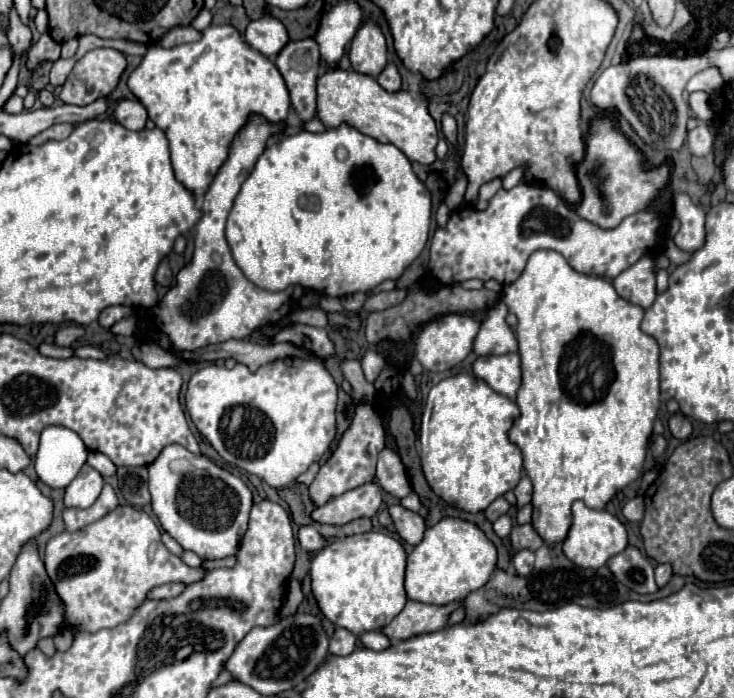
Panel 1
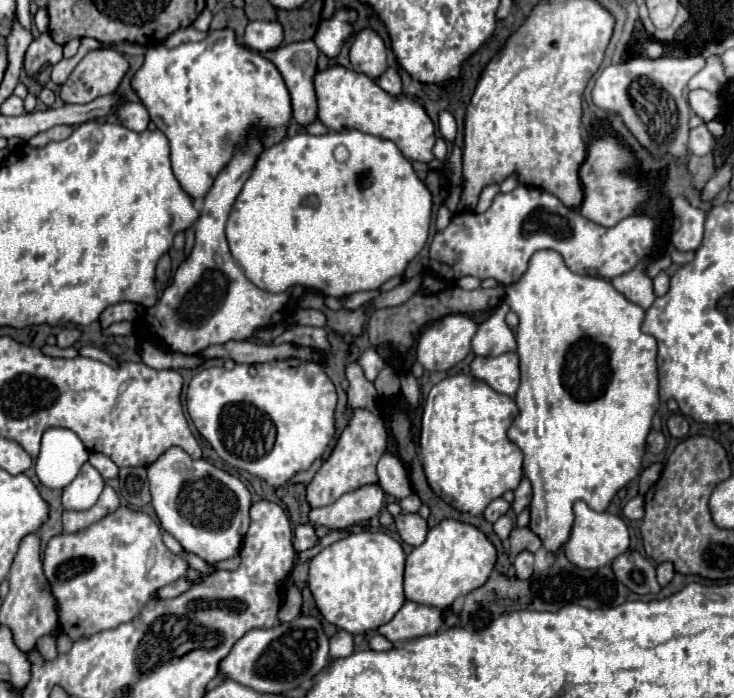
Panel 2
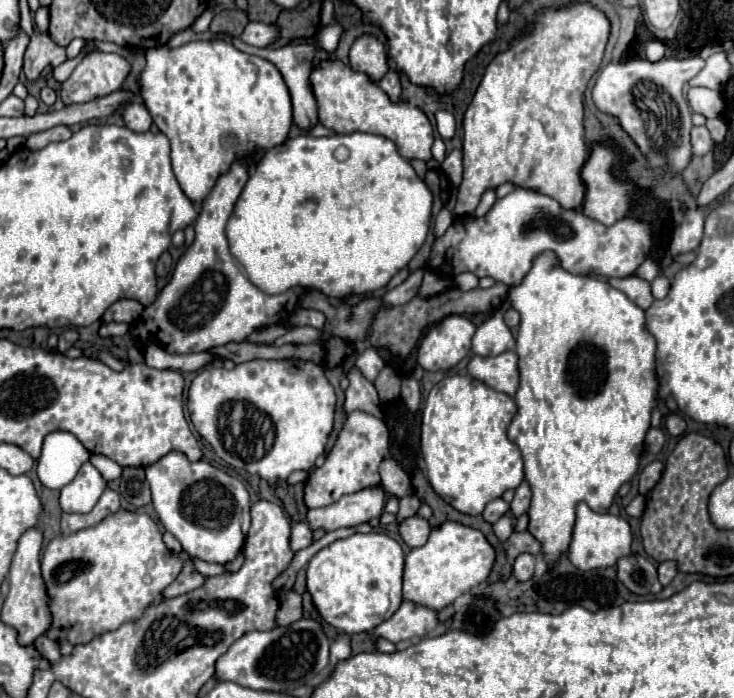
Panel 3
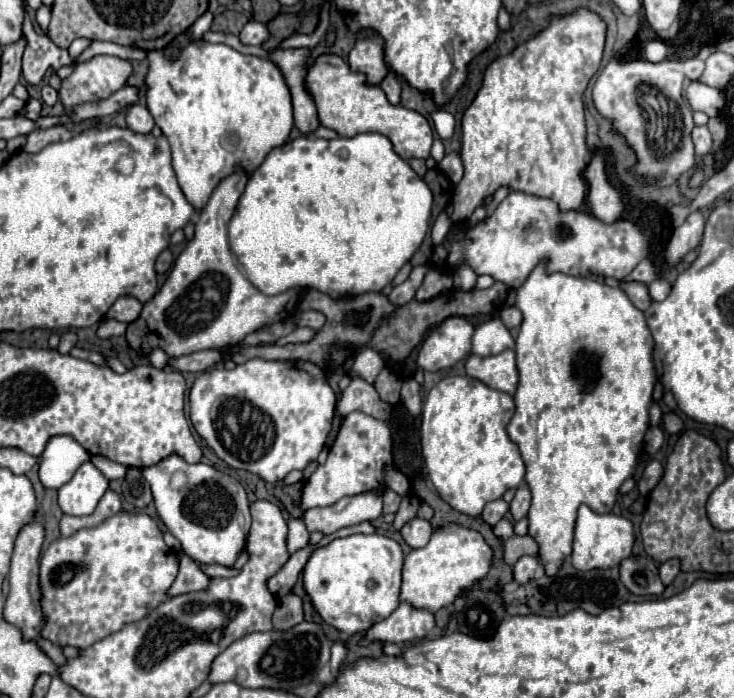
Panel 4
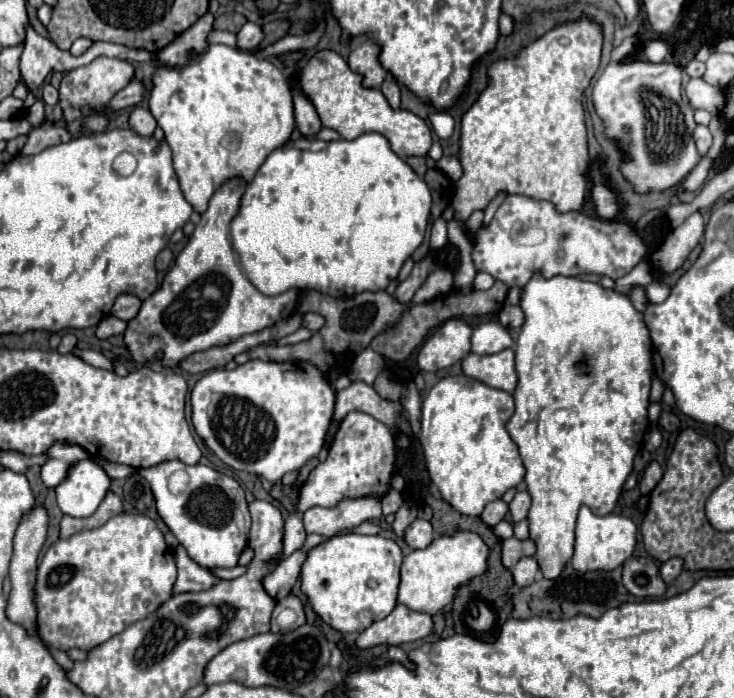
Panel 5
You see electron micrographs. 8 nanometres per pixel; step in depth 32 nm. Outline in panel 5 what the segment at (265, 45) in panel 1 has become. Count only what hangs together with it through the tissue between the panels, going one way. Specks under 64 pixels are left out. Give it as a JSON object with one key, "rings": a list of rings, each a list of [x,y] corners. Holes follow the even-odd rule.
{"rings":[[[246,22],[242,26],[242,30],[238,32],[238,46],[240,48],[254,48],[262,42],[262,38],[264,38],[262,26],[256,22]]]}

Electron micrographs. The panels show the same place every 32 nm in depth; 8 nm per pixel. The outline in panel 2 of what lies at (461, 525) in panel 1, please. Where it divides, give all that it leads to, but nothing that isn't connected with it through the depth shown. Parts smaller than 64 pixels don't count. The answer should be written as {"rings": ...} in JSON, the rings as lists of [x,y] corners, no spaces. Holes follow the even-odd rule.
{"rings":[[[446,518],[428,530],[424,544],[416,546],[406,558],[404,594],[406,600],[448,608],[458,596],[466,596],[480,588],[496,564],[494,544],[476,526]]]}

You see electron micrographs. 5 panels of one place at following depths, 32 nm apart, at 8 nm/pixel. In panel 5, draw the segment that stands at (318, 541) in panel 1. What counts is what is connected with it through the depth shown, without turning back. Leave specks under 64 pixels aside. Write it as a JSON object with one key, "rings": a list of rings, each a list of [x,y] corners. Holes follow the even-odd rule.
{"rings":[[[290,514],[284,526],[284,554],[290,556],[292,552],[300,550],[304,546],[304,540],[306,534],[304,534],[304,524],[300,520],[300,514]]]}

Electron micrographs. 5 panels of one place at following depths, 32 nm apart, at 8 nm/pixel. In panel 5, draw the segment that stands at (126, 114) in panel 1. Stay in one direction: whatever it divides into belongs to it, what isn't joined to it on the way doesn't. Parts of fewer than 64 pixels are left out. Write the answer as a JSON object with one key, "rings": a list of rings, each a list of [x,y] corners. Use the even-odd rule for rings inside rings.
{"rings":[[[132,108],[130,112],[130,118],[128,118],[128,124],[134,132],[142,134],[142,136],[152,136],[154,134],[154,128],[156,128],[156,120],[154,116],[148,112],[148,108]]]}

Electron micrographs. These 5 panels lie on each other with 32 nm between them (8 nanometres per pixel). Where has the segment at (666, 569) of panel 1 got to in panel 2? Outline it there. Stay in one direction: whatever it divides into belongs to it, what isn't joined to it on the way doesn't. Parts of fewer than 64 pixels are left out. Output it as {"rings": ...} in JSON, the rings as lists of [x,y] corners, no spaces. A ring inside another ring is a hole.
{"rings":[[[664,562],[656,568],[656,578],[658,578],[658,584],[660,586],[666,586],[674,576],[674,564],[672,562]]]}

